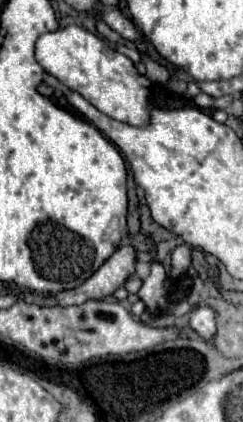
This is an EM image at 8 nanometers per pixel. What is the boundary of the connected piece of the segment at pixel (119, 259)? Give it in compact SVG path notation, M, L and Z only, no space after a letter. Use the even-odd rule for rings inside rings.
M125 245L119 247L83 285L71 289L71 291L61 291L51 297L39 297L35 293L25 293L19 295L27 303L39 303L39 305L79 305L91 299L105 299L113 295L129 277L135 275L135 247Z

